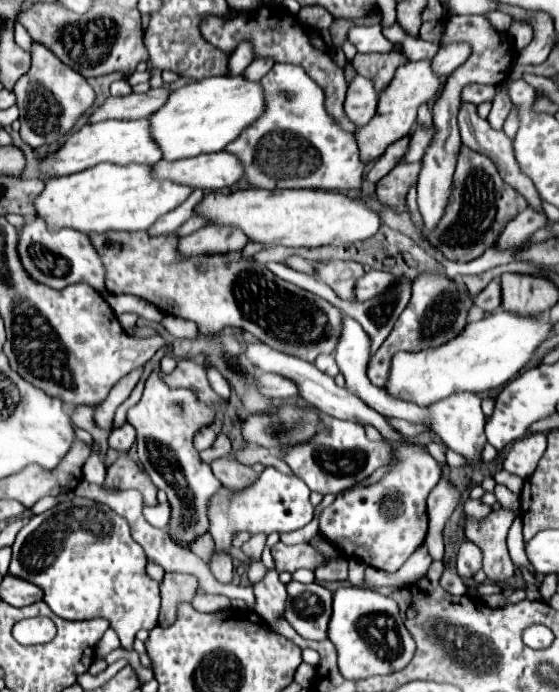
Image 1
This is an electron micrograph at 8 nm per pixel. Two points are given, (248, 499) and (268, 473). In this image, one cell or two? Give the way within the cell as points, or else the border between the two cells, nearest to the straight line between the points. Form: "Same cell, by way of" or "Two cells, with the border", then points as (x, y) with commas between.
Same cell, by way of (260, 488)

